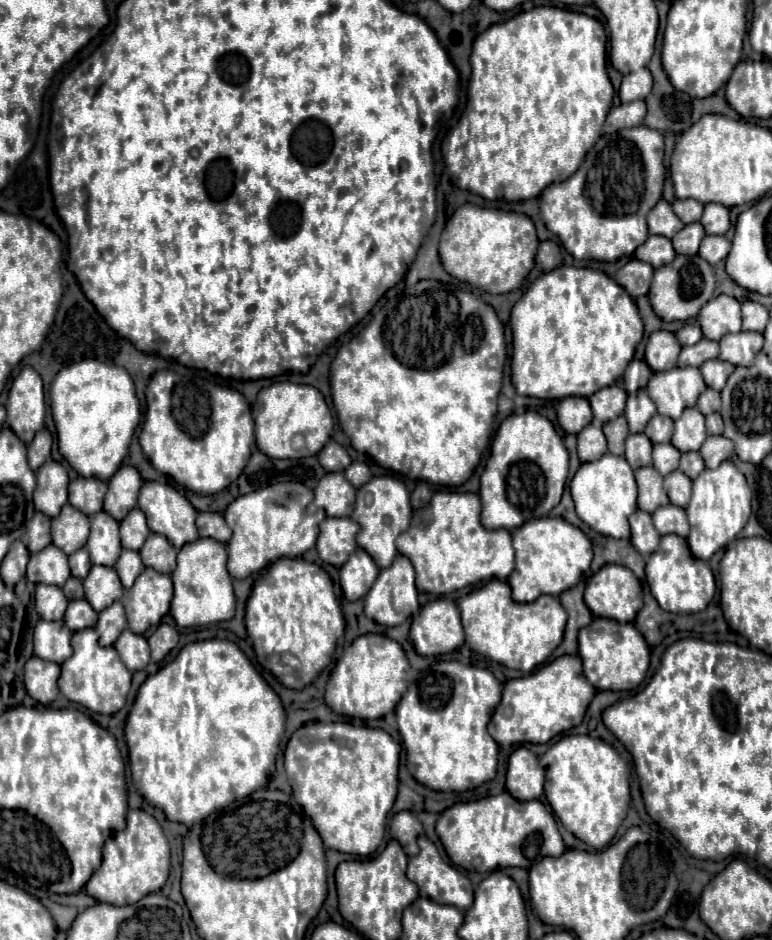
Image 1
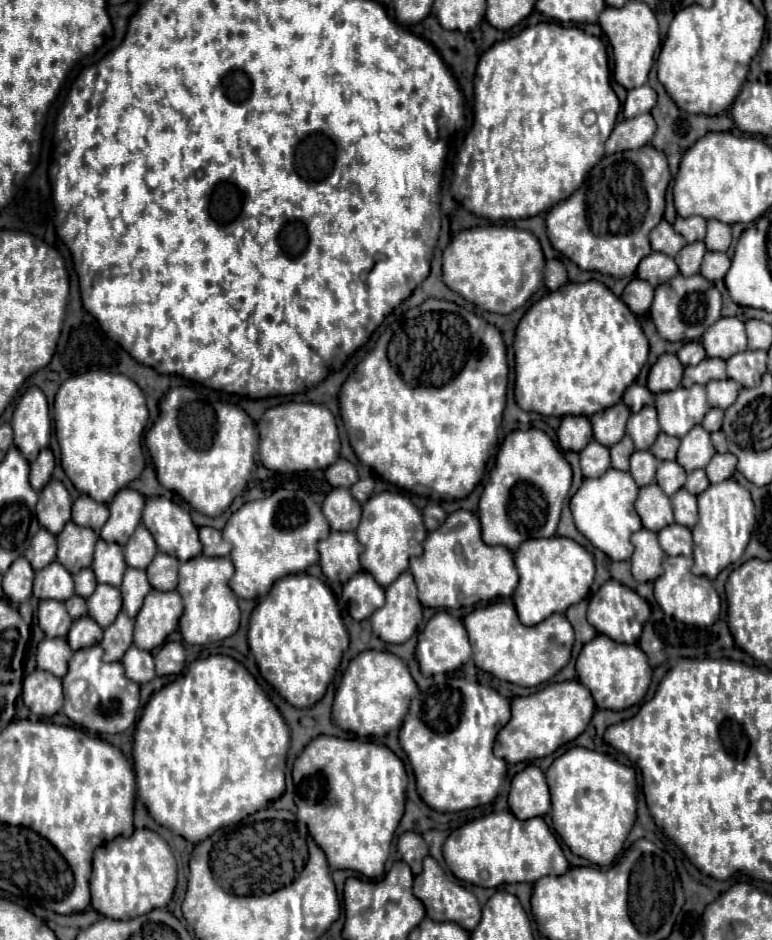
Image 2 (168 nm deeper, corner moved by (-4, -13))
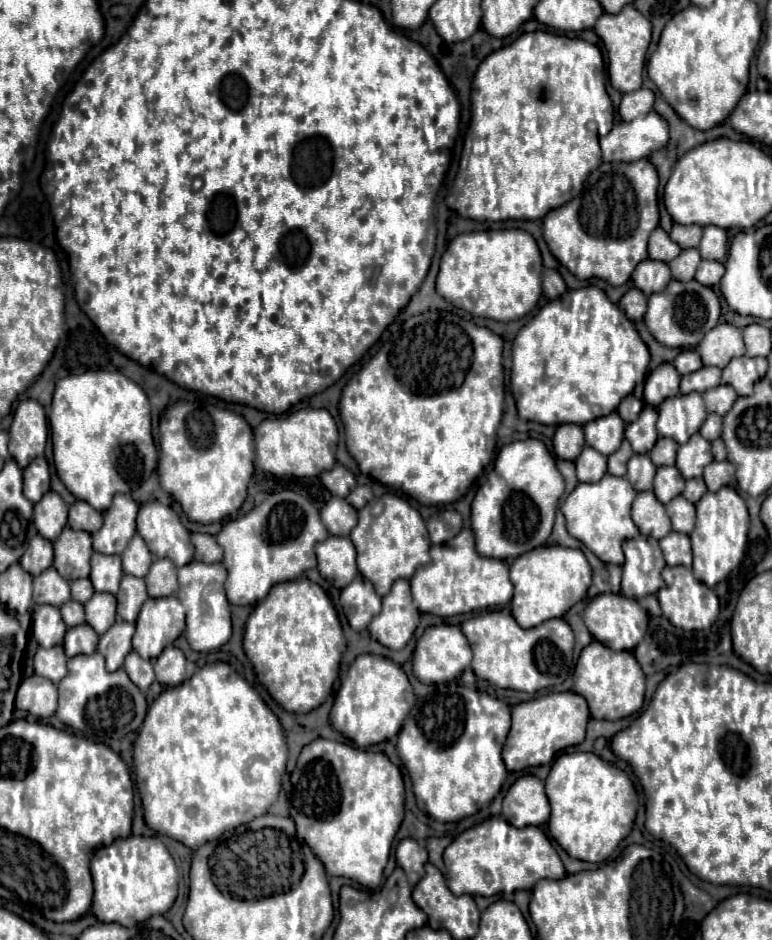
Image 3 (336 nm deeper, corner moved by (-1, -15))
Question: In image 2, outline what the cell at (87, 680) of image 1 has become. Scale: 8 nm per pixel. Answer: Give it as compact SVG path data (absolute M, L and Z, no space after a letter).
M100 645L78 649L74 653L74 657L68 665L68 675L62 679L64 689L68 689L78 679L84 679L88 683L88 687L86 687L86 693L82 695L82 699L84 699L82 709L74 709L70 703L70 697L66 695L64 713L74 723L86 727L92 733L122 733L136 721L136 711L140 707L140 685L136 685L134 681L128 681L120 661L106 663L106 661L102 661L102 655L104 655L104 649Z

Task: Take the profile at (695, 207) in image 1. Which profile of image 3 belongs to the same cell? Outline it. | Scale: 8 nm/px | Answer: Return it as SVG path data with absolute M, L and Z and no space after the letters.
M673 225L671 229L671 239L681 247L681 249L691 249L691 247L697 247L699 241L701 241L701 235L703 235L703 227L697 227L697 225Z

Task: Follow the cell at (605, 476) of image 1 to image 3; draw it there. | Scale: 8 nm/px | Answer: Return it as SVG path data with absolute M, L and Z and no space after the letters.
M605 475L599 483L579 483L573 493L561 505L561 513L567 519L567 531L579 539L589 551L593 551L603 563L623 565L623 541L635 537L639 531L631 519L631 503L635 499L633 487L625 477Z

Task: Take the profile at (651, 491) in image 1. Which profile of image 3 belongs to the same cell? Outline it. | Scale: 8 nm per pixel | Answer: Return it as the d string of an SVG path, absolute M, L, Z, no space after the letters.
M653 491L637 493L631 515L633 515L633 521L637 523L637 529L647 537L661 539L671 531L671 523L665 513L665 507L663 503L657 501Z

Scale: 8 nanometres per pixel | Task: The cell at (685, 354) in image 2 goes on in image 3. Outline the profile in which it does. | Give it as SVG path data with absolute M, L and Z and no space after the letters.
M685 349L685 351L681 351L681 353L677 355L677 359L673 361L673 365L675 365L675 369L677 369L681 375L693 373L693 371L697 371L697 369L703 367L701 357L699 357L697 351L693 351L693 349Z

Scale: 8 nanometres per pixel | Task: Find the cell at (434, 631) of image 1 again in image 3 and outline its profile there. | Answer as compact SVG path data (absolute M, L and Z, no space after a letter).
M435 625L427 627L423 637L417 641L413 653L413 675L421 683L447 683L457 679L471 663L471 651L465 635L457 625Z

